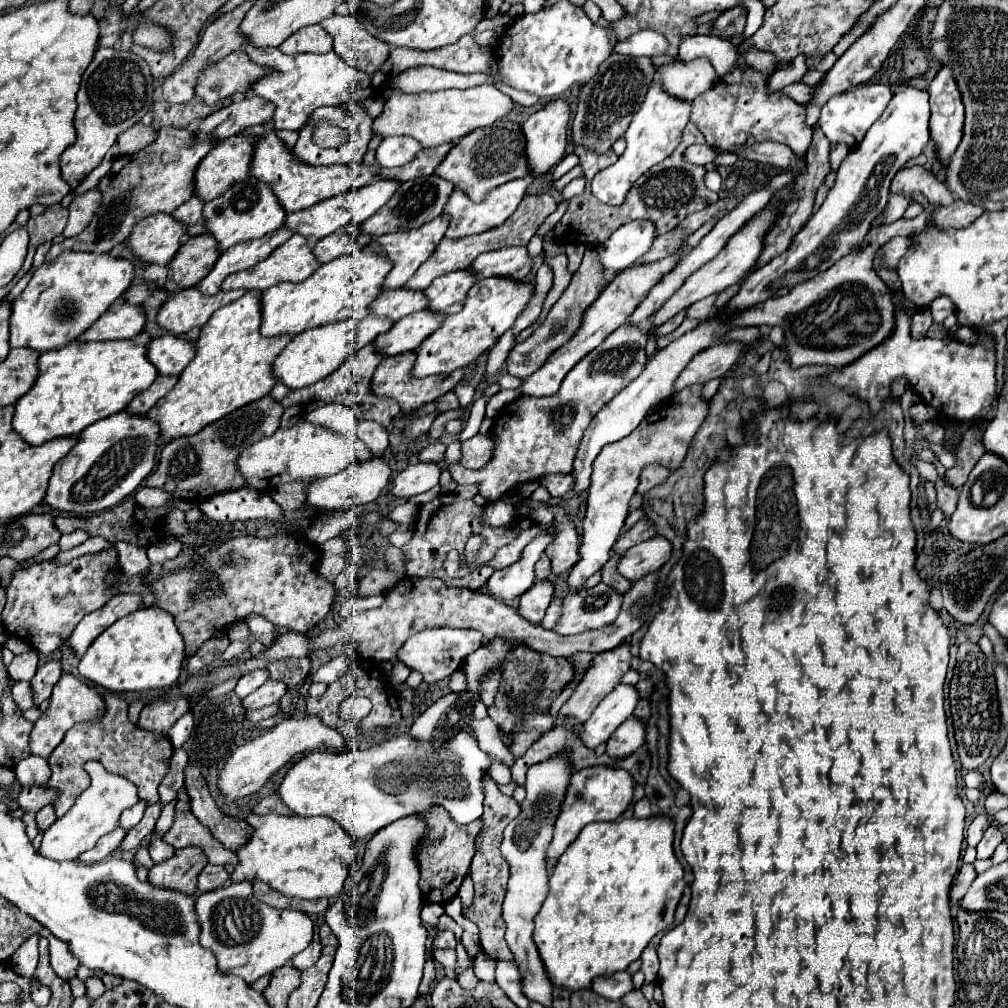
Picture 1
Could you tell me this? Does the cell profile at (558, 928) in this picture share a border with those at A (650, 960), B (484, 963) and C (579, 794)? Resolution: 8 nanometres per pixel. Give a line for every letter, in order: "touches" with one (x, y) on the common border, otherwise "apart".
A: touches (646, 945)
B: apart
C: touches (578, 834)

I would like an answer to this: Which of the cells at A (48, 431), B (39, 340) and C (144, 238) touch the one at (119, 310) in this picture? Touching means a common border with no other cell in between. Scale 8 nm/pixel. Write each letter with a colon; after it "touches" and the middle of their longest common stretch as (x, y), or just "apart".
A: touches (104, 341)
B: touches (99, 315)
C: apart

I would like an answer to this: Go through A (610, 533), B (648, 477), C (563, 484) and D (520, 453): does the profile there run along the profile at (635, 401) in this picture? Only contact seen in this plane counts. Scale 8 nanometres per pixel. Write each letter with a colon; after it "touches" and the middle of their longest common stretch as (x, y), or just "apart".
A: touches (618, 441)
B: apart
C: touches (573, 480)
D: touches (599, 409)

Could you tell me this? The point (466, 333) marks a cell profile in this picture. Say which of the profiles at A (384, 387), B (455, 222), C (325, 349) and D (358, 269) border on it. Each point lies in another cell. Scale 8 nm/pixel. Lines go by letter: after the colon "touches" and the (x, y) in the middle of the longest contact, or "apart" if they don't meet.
A: touches (431, 375)
B: apart
C: apart
D: apart

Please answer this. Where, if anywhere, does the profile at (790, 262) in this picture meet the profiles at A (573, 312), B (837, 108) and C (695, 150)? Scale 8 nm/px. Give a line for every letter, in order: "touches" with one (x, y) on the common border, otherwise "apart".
A: apart
B: touches (874, 122)
C: apart

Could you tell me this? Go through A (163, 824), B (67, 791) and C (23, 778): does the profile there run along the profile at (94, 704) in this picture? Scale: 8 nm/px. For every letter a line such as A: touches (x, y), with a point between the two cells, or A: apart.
A: apart
B: touches (78, 722)
C: touches (38, 755)

